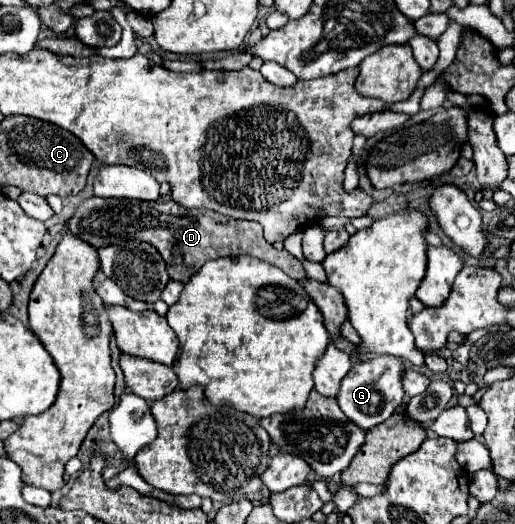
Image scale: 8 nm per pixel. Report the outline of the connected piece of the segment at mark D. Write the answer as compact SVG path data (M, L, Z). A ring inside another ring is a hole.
M90 197L76 207L74 215L66 221L66 229L78 239L84 239L96 251L122 241L150 243L162 255L170 279L180 283L188 283L188 279L206 261L220 257L234 257L234 255L252 255L280 267L292 279L298 281L306 279L300 261L292 257L286 249L278 251L272 245L268 245L266 239L262 237L262 227L258 223L238 221L208 209L186 209L174 203L172 199L162 199L160 203L144 203L144 201Z

